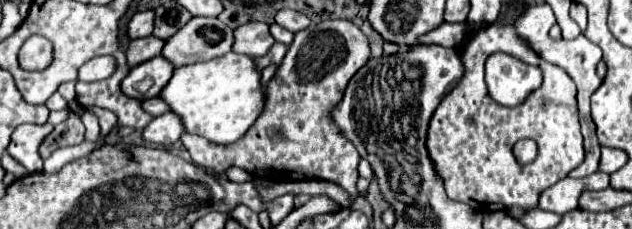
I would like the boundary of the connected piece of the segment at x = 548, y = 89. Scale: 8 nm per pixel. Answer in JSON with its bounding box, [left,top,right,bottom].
[427,24,583,212]

